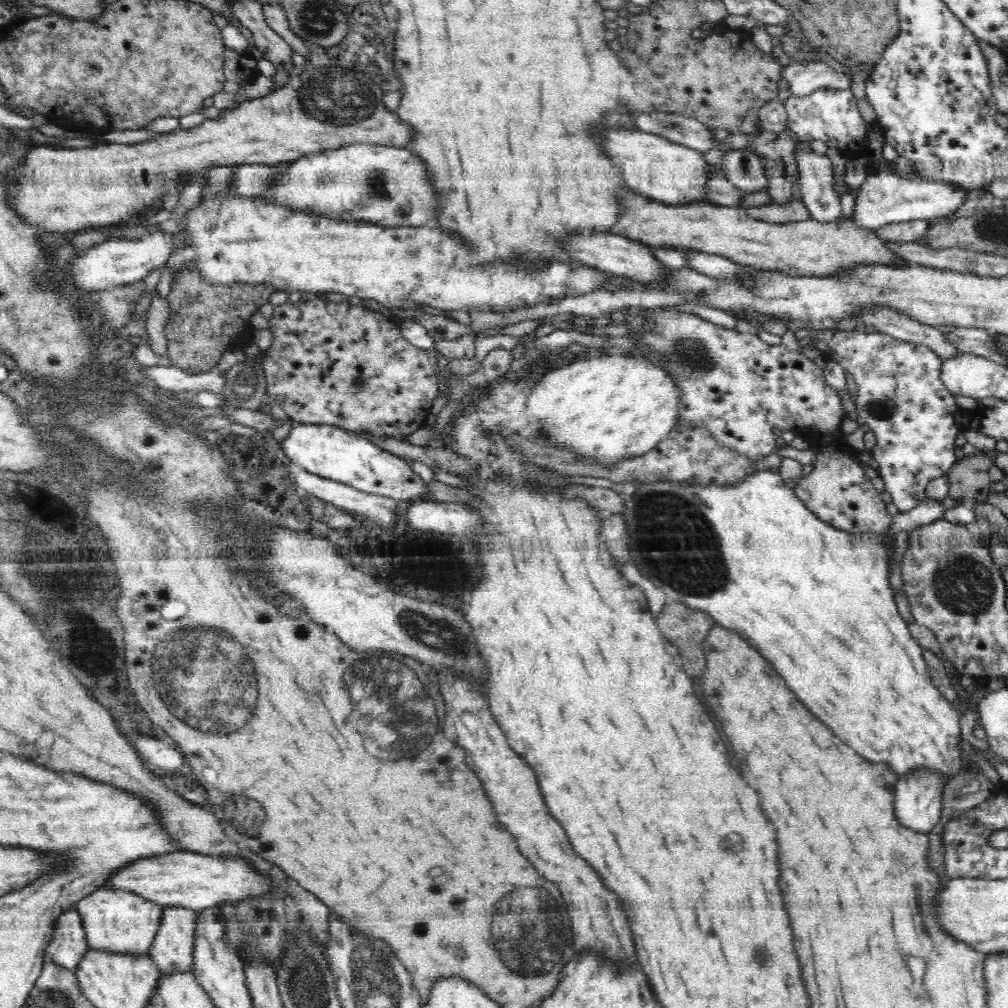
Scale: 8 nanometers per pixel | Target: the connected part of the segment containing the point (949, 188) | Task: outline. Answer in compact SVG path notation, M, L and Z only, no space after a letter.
M884 168L883 171L872 170L857 190L851 219L858 228L874 230L890 223L936 219L953 214L966 200L968 188L930 179L910 180L900 177L895 170Z

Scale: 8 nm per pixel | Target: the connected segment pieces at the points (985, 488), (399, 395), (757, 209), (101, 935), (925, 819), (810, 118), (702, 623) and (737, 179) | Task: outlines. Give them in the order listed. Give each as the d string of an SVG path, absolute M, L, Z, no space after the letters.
M997 450L989 454L980 451L976 456L958 460L947 472L948 496L968 505L986 501L992 484L989 471L995 468L998 454Z
M316 296L311 300L301 300L297 303L288 301L282 306L276 306L276 312L273 312L269 323L269 329L273 333L274 341L272 346L266 352L263 352L262 363L267 381L267 396L280 405L293 422L327 424L347 431L367 432L376 436L396 438L396 440L402 440L402 438L412 434L415 430L424 427L425 420L433 407L433 400L439 395L439 380L436 376L438 370L436 353L430 352L430 350L420 350L420 348L416 348L410 342L407 342L403 338L401 328L396 324L395 320L383 316L382 313L372 311L359 303L348 301L337 303L326 299L321 300Z
M792 197L787 203L770 203L746 208L750 217L769 223L786 223L810 219L803 201Z
M103 885L74 905L82 917L87 946L107 952L132 952L149 954L162 920L163 907L154 901L138 896L136 892L109 888Z
M914 771L912 776L899 778L895 786L894 810L900 824L918 832L931 832L942 814L942 775L938 771Z
M820 87L806 96L790 95L783 103L787 110L787 129L797 134L799 142L822 140L840 152L842 144L866 144L867 124L856 107L858 99L851 90Z
M673 603L665 605L655 621L658 628L664 633L666 640L669 640L679 650L686 664L691 664L694 658L704 658L704 639L708 636L712 626L716 625L715 620L708 613L688 609L681 603Z
M743 149L723 151L719 173L746 193L767 190L763 160L752 152Z

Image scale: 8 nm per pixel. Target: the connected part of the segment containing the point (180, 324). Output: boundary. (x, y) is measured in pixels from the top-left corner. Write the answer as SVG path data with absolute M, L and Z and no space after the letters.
M190 259L184 264L184 268L176 274L176 280L173 280L169 295L166 297L169 300L170 315L163 333L167 339L167 354L172 365L190 374L198 374L214 368L219 364L222 356L234 348L233 339L235 337L243 335L246 341L249 339L248 335L253 330L250 326L251 316L260 306L269 302L270 295L275 290L276 288L270 282L216 284L216 286L212 286L205 281L204 276L201 276L196 265Z

